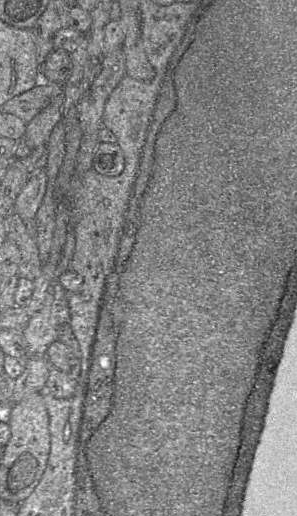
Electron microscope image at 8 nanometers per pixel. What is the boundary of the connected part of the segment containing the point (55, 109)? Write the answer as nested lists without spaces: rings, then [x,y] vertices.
[[[63,90],[26,125],[23,139],[35,149],[46,145],[53,128],[62,120]]]

